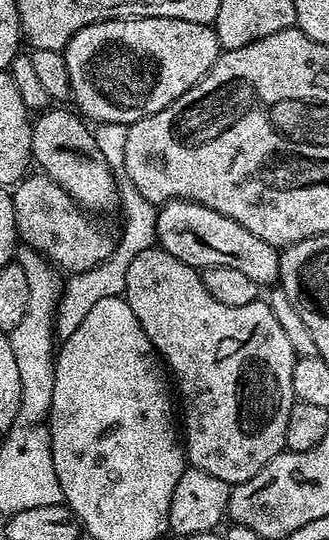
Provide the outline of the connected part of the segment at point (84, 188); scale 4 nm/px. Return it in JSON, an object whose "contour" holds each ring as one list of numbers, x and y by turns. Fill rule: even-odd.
{"contour":[[47,108,33,119,30,145,33,161,37,165,39,162,41,173,60,184,83,210,95,212,113,207,118,196,118,182,104,156,100,156,100,148,96,148,93,129,73,109,54,109]]}

